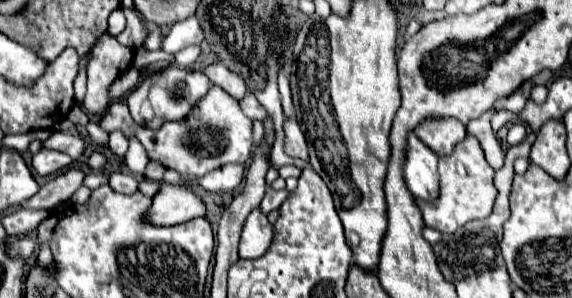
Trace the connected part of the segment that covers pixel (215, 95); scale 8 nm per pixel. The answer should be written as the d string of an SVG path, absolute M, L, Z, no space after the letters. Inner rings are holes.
M211 86L209 92L205 94L205 98L201 98L193 106L193 110L189 112L187 118L177 120L177 122L165 122L157 130L133 122L129 110L127 110L127 104L123 100L117 100L107 108L103 118L99 120L99 126L107 134L121 130L125 134L125 138L135 136L143 144L149 160L155 160L155 162L163 164L165 168L177 170L179 174L193 174L197 178L205 176L211 170L221 168L223 164L229 164L229 162L245 164L245 162L249 162L251 152L253 152L253 138L251 138L253 122L243 114L239 102L235 98L231 98L225 90L221 90L219 86Z

